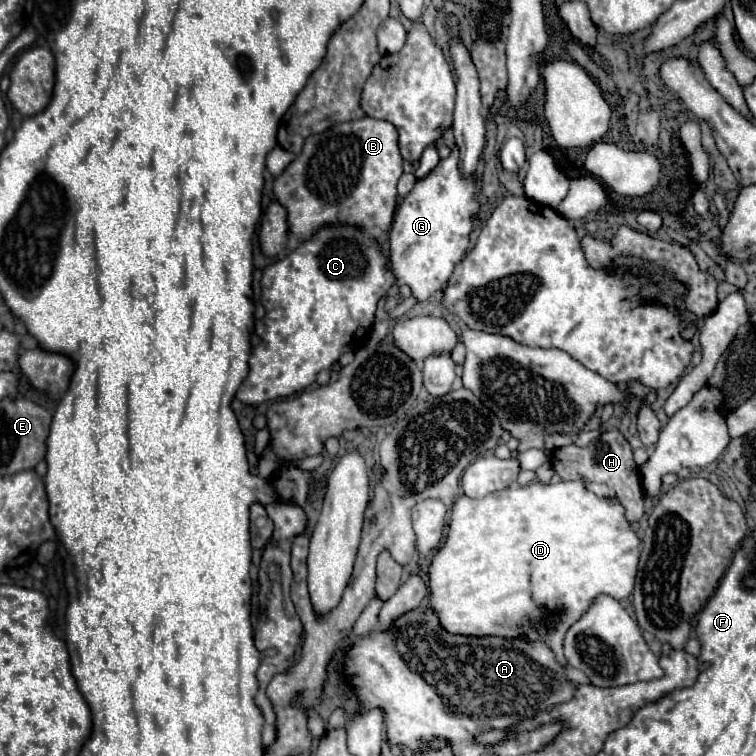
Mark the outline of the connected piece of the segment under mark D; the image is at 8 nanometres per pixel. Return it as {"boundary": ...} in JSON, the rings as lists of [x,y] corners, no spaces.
{"boundary":[[[574,480],[574,482],[556,482],[556,484],[528,484],[528,486],[510,486],[504,488],[500,492],[492,492],[484,498],[468,498],[466,494],[458,496],[458,500],[452,506],[450,512],[450,524],[448,524],[448,538],[446,542],[436,550],[430,568],[428,568],[428,590],[430,590],[430,600],[428,606],[430,610],[434,610],[434,614],[440,620],[440,626],[450,632],[450,634],[460,634],[460,636],[500,636],[500,638],[508,638],[508,640],[516,640],[516,638],[524,638],[528,642],[542,642],[546,644],[554,656],[556,662],[566,670],[568,678],[572,682],[578,684],[588,684],[588,678],[568,666],[564,654],[562,654],[562,642],[566,632],[570,630],[572,624],[576,624],[586,610],[592,606],[592,602],[600,596],[612,596],[614,600],[624,600],[630,596],[632,588],[634,588],[634,578],[636,578],[636,566],[638,566],[638,556],[640,556],[640,540],[638,534],[634,530],[634,526],[628,524],[628,520],[624,520],[624,508],[620,508],[620,504],[616,500],[602,500],[598,496],[594,496],[592,492],[588,492],[582,484],[582,480]]]}

